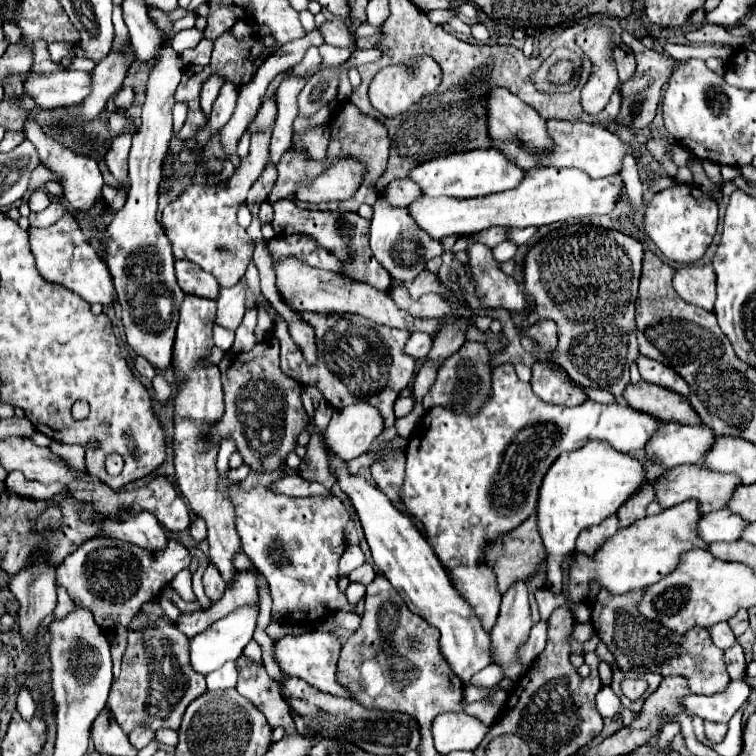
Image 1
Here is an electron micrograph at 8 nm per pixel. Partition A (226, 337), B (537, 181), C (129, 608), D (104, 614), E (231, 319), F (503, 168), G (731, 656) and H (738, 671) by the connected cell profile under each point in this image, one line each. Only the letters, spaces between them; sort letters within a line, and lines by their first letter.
A
B
C D
E
F
G H

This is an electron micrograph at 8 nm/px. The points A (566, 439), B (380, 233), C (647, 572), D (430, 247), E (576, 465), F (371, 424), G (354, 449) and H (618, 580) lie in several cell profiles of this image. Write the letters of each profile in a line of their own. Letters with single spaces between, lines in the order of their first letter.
A
B D
C H
E
F G

